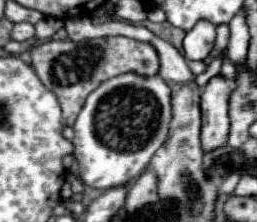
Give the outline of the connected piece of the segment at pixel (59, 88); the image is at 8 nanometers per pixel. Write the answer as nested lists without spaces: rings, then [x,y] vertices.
[[[127,37],[91,39],[87,45],[77,45],[73,41],[45,41],[31,49],[31,65],[41,83],[57,95],[63,109],[63,125],[73,127],[87,95],[99,83],[129,71],[139,75],[155,75],[159,71],[159,55],[155,47],[151,47],[151,43]]]

